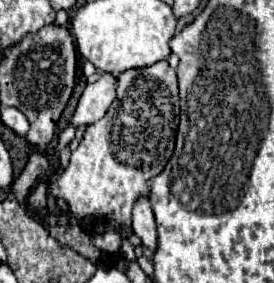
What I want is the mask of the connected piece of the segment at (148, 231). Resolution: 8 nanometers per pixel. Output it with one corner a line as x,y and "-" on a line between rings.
138,197
134,203
134,213
132,213
132,231
142,239
142,245
148,249
156,249
156,221
154,213
150,207
150,201
146,197

